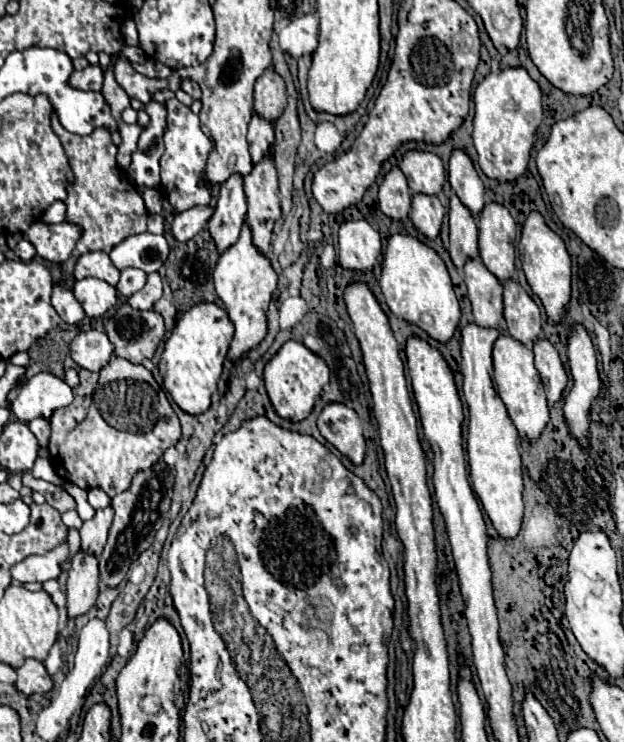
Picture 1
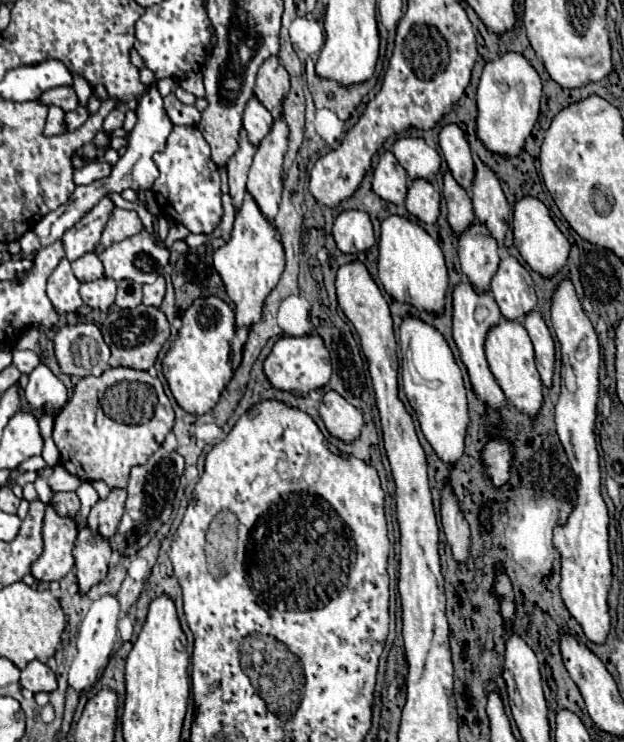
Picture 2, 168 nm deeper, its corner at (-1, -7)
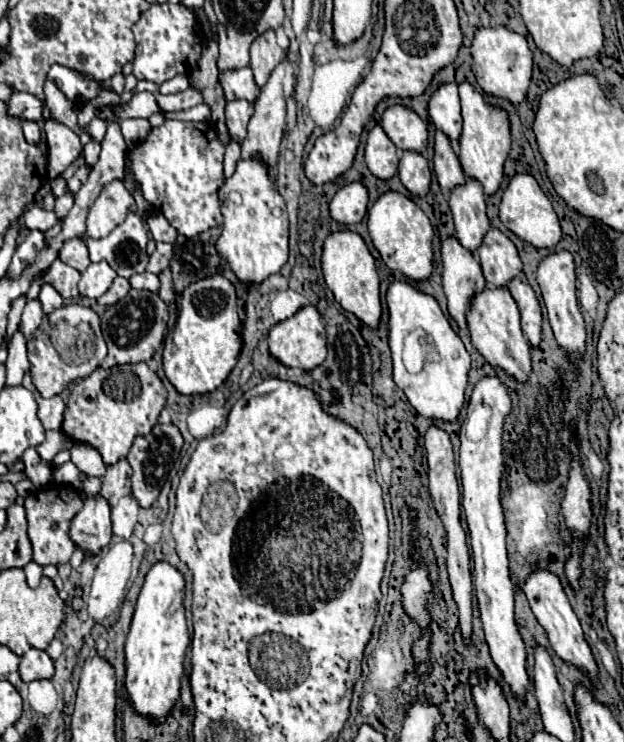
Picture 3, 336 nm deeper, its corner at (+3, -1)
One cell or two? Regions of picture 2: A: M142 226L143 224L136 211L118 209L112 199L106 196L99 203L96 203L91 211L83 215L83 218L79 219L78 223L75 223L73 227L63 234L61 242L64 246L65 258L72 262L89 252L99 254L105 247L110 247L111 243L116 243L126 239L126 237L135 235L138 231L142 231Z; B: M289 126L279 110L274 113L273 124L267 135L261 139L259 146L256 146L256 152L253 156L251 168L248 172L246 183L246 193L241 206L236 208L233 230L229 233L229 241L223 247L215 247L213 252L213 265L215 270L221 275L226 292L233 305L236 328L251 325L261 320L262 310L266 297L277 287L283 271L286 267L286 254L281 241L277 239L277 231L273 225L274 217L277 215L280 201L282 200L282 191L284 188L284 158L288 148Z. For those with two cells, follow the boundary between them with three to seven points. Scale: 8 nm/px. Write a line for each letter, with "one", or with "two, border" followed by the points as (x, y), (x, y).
A: two, border (115, 207), (104, 224), (99, 243), (94, 251)
B: two, border (246, 192), (254, 198), (258, 208), (272, 222)

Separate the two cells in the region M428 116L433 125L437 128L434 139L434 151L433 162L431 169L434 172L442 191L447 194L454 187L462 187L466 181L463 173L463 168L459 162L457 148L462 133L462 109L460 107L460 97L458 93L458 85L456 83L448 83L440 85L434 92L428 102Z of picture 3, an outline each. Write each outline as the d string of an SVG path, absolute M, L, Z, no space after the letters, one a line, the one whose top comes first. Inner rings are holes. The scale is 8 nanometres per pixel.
M440 85L428 104L428 116L433 125L442 131L457 149L463 127L458 85Z
M437 130L434 139L433 162L431 169L434 172L442 191L447 194L454 187L462 187L466 181L463 168L459 162L457 149L447 139L442 131Z

